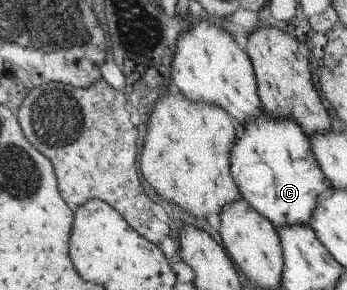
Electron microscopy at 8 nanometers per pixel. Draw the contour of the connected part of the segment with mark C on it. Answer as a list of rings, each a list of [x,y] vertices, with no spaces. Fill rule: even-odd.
[[[263,112],[241,126],[240,136],[233,140],[229,150],[229,171],[240,196],[256,209],[274,228],[282,225],[308,225],[309,216],[315,207],[315,200],[329,193],[325,176],[314,160],[307,136],[292,119],[271,117]]]

